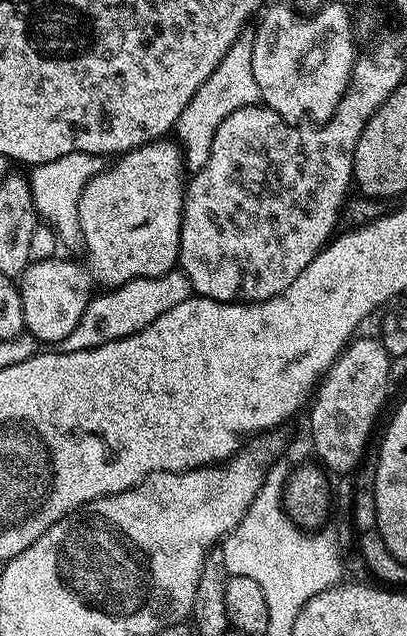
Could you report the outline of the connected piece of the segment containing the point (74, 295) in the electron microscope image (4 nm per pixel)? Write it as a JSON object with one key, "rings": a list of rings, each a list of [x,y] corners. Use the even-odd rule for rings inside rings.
{"rings":[[[58,259],[33,261],[20,277],[25,331],[46,346],[56,346],[68,336],[92,300],[89,274],[70,260]]]}

